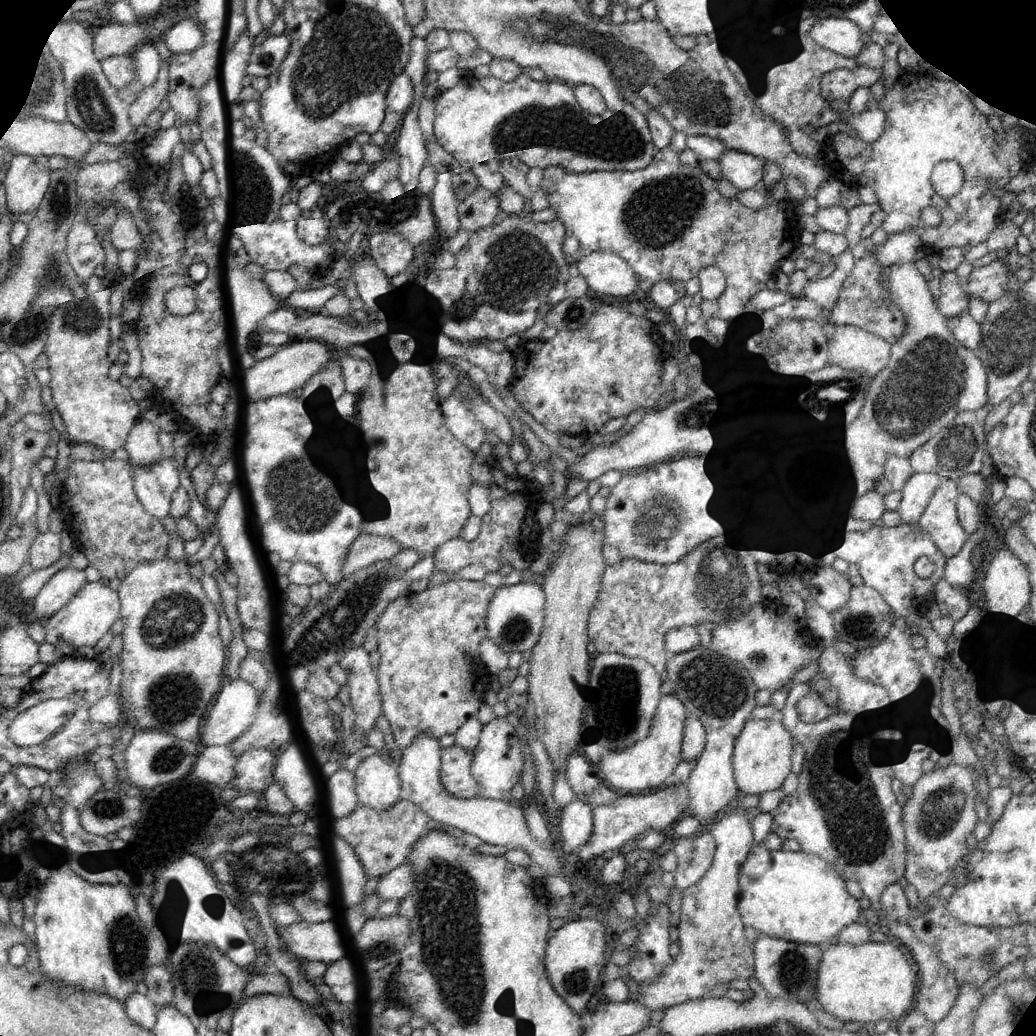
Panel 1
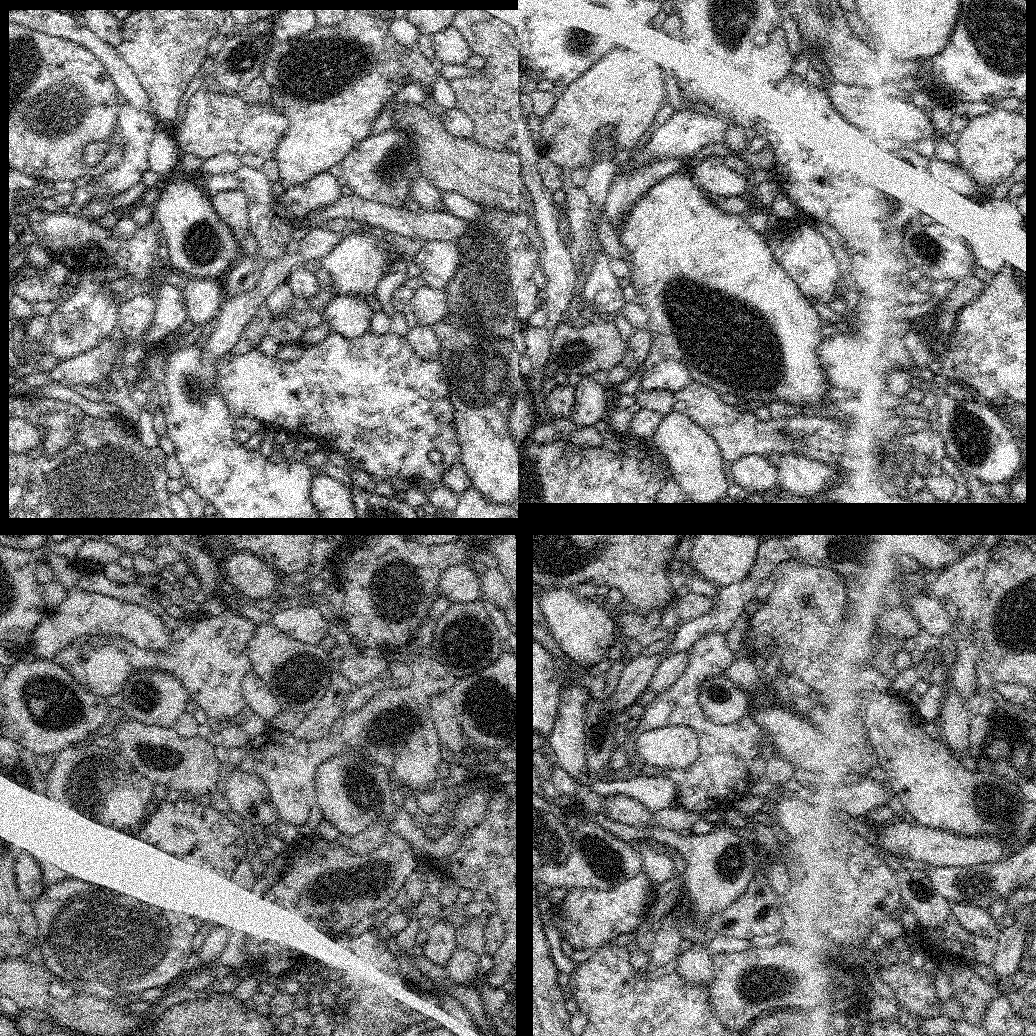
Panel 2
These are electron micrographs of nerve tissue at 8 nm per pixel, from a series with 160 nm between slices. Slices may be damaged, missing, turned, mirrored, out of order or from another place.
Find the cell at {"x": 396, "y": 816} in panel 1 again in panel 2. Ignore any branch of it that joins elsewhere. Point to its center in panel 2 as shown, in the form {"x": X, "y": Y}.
{"x": 735, "y": 432}

